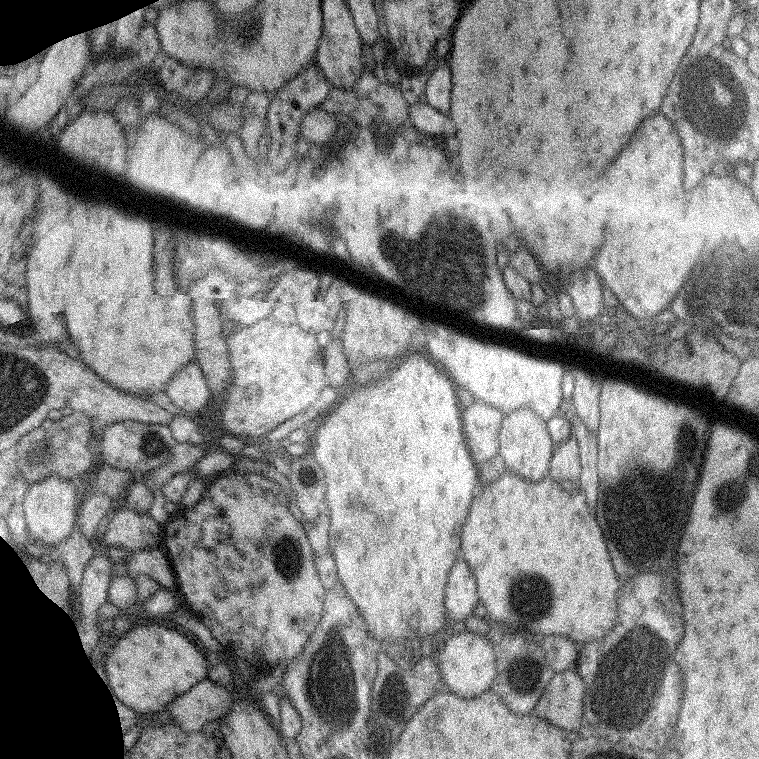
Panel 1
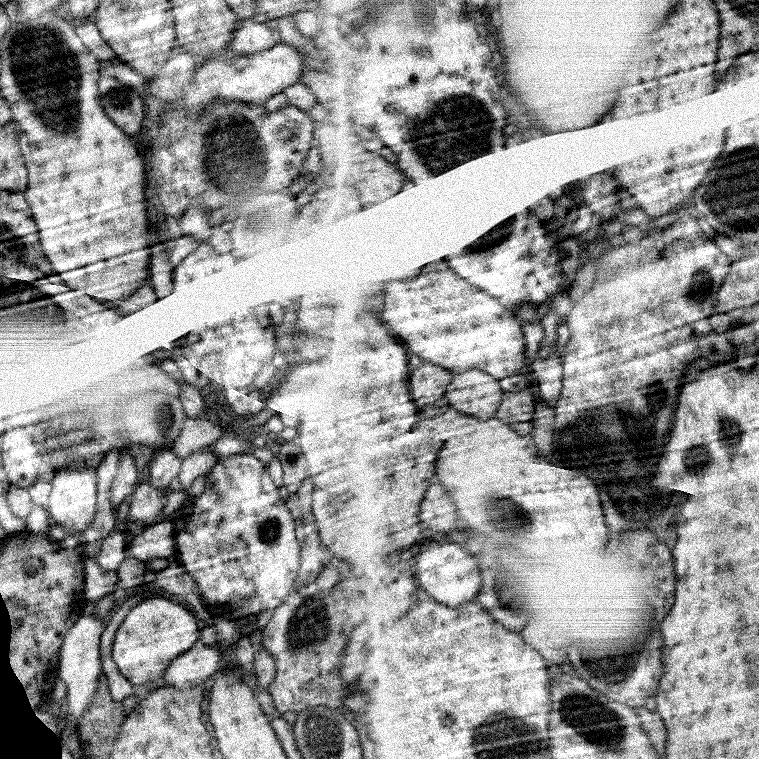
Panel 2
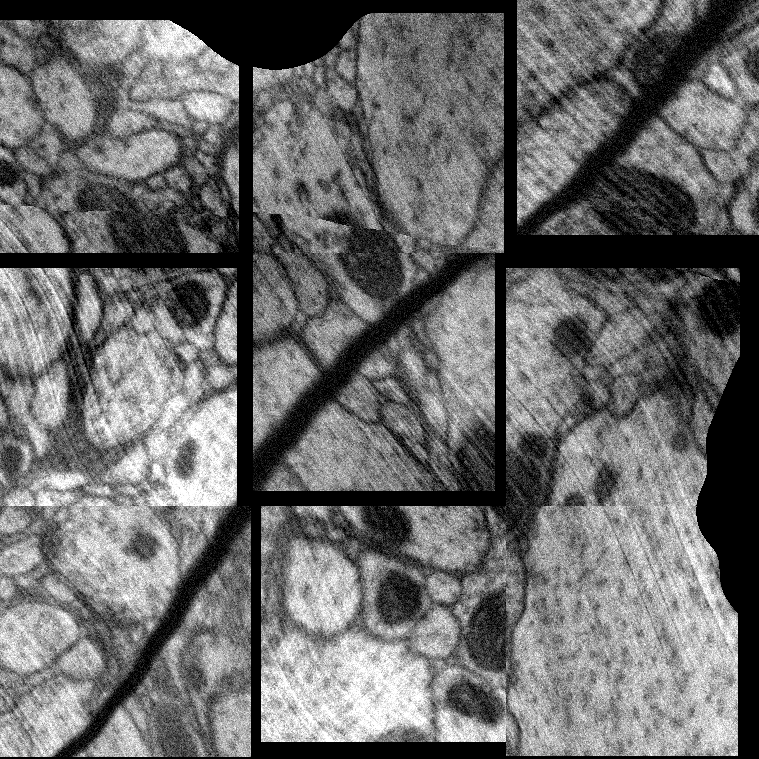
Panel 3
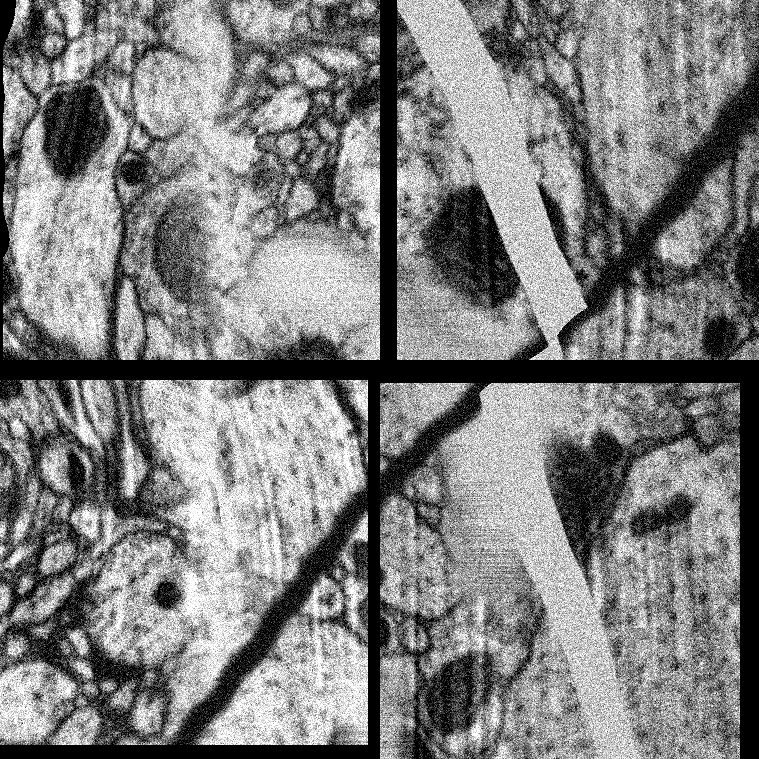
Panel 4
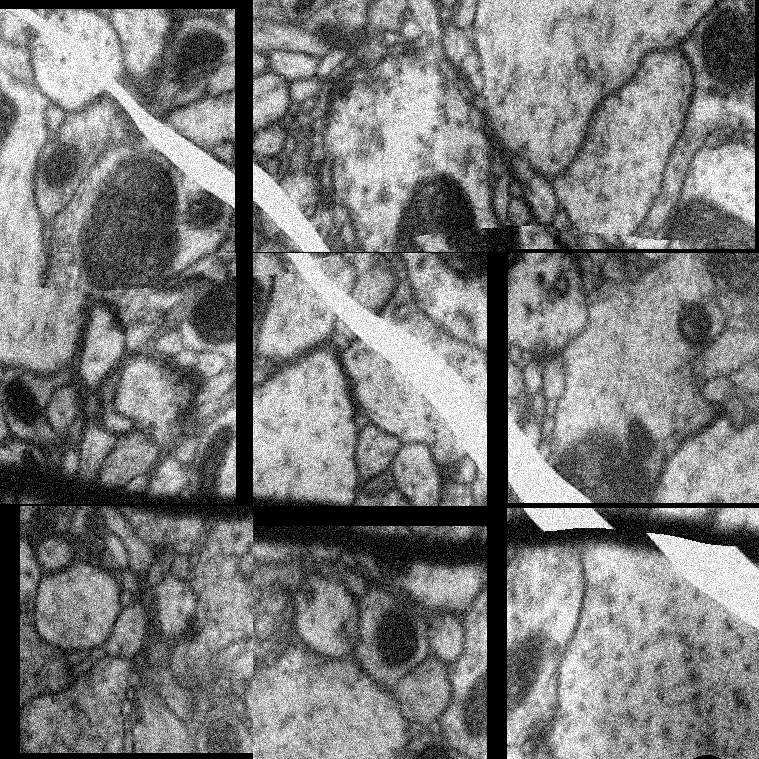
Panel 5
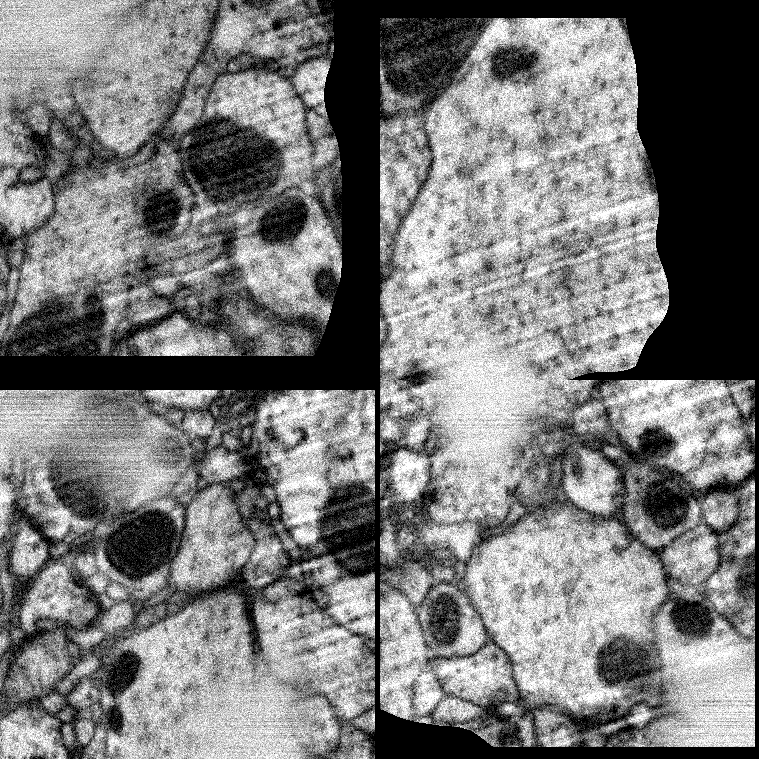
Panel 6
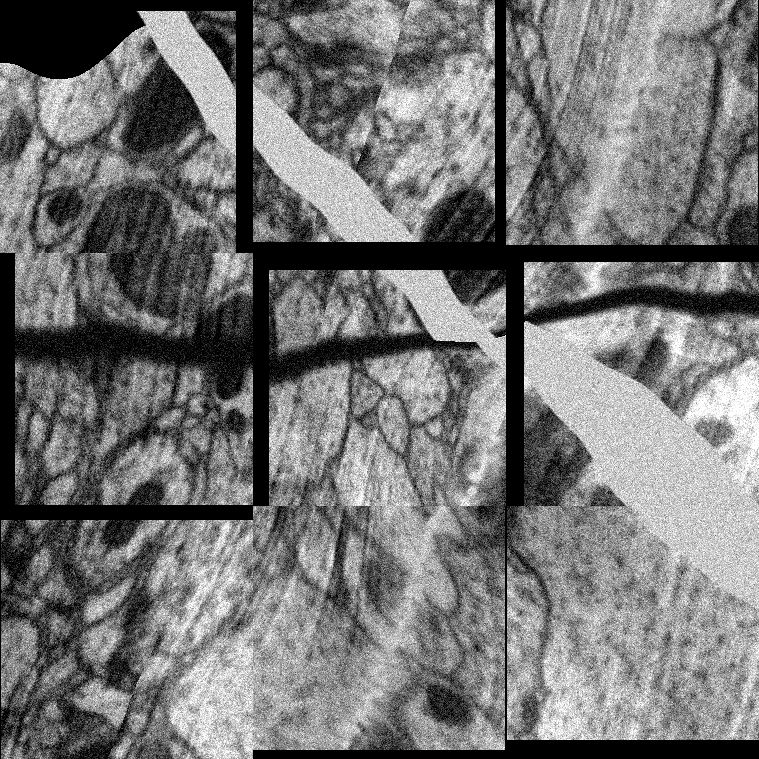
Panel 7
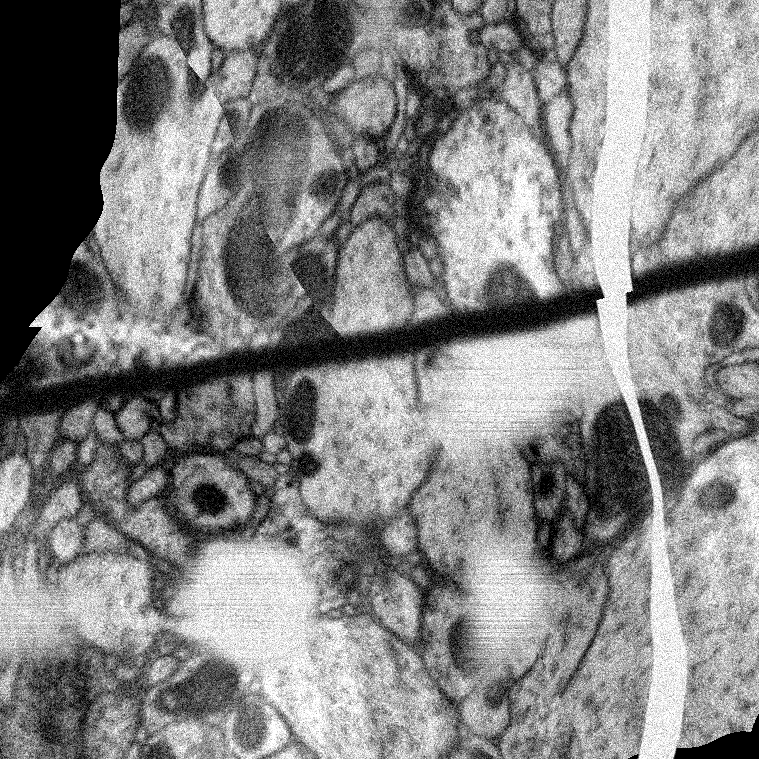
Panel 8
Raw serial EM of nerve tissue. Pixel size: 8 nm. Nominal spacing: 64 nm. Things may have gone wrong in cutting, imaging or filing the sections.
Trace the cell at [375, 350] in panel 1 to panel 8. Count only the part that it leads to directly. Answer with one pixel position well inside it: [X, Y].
[373, 298]

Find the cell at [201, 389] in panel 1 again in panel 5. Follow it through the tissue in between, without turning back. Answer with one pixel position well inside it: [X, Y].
[64, 411]

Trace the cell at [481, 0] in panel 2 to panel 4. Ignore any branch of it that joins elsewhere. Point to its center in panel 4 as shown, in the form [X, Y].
[560, 69]

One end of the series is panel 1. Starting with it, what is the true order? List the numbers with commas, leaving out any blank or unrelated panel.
1, 2, 3, 4, 5, 6, 7, 8

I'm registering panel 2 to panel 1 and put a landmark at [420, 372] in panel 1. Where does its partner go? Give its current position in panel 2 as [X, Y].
[369, 338]

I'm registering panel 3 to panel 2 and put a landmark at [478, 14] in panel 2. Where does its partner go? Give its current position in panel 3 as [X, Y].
[346, 120]

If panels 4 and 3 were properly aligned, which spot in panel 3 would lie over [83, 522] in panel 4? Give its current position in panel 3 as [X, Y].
[16, 496]

